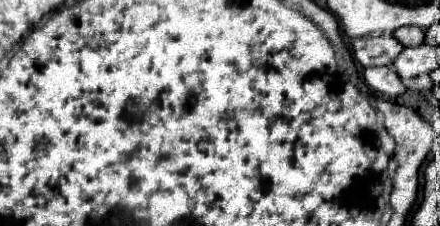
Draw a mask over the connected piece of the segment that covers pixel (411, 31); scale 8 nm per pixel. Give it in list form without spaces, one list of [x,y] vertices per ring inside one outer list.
[[[400,27],[394,31],[394,37],[404,45],[404,47],[416,47],[424,43],[424,29],[420,27]]]

